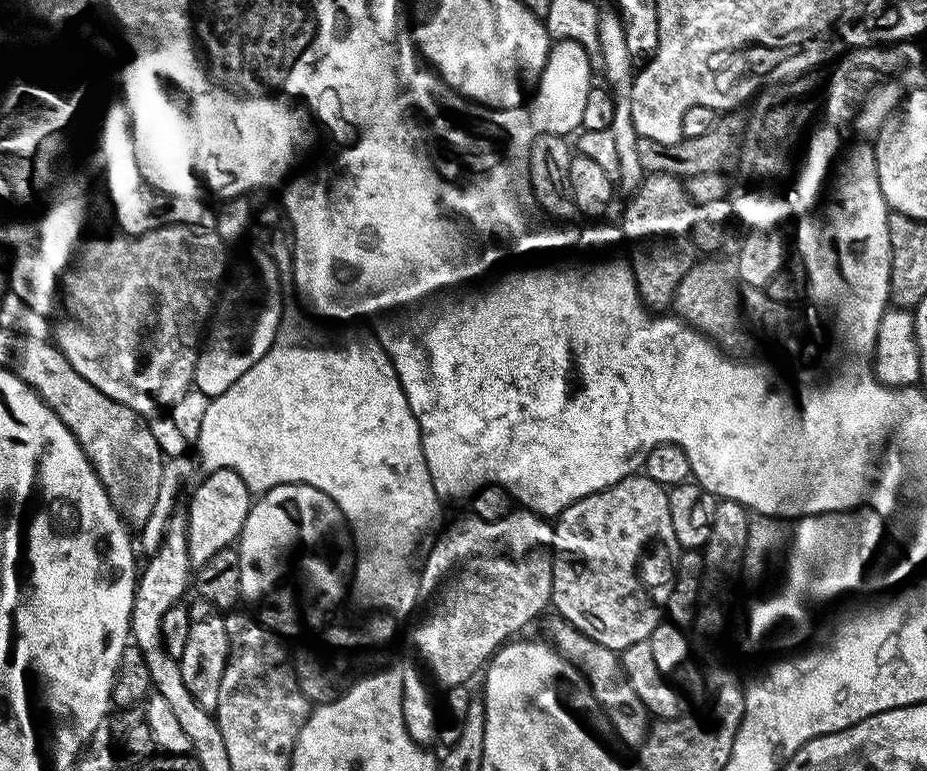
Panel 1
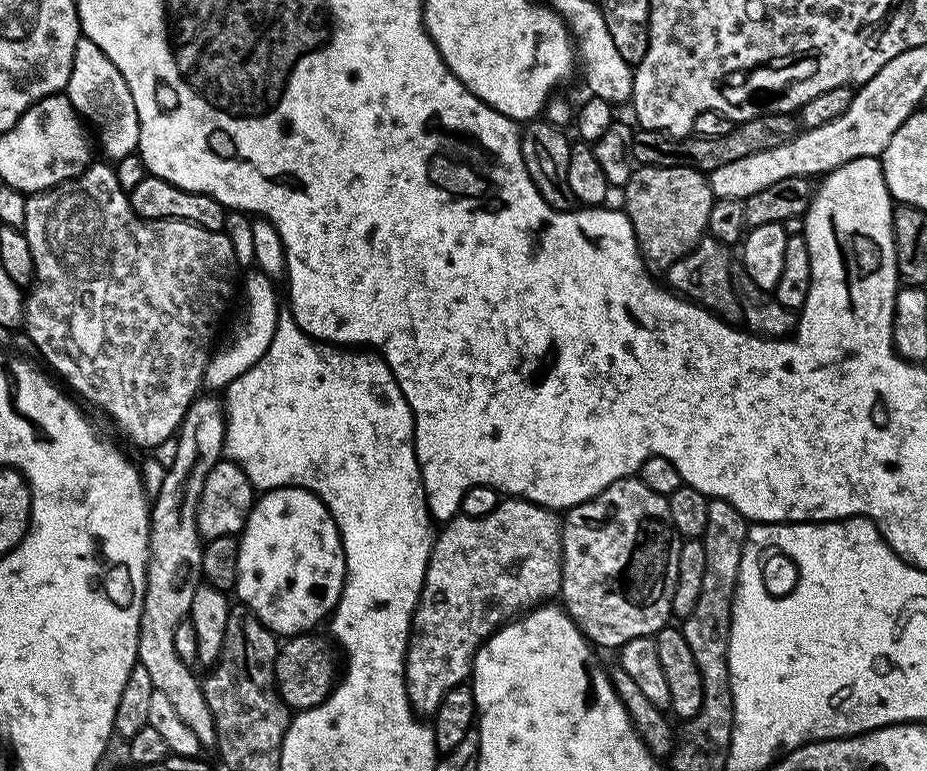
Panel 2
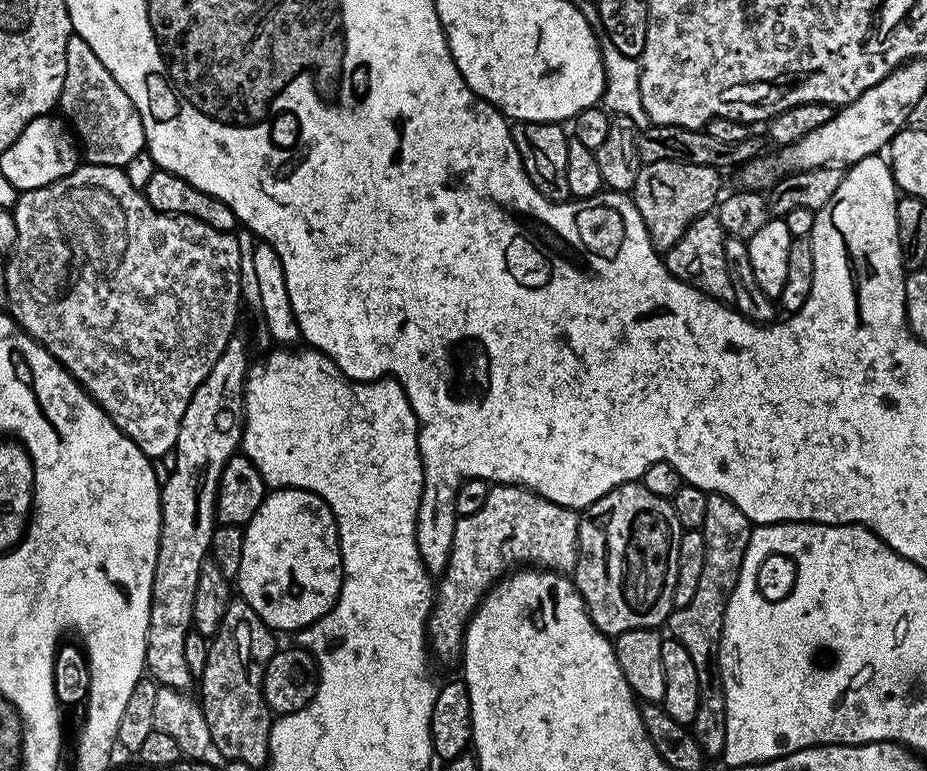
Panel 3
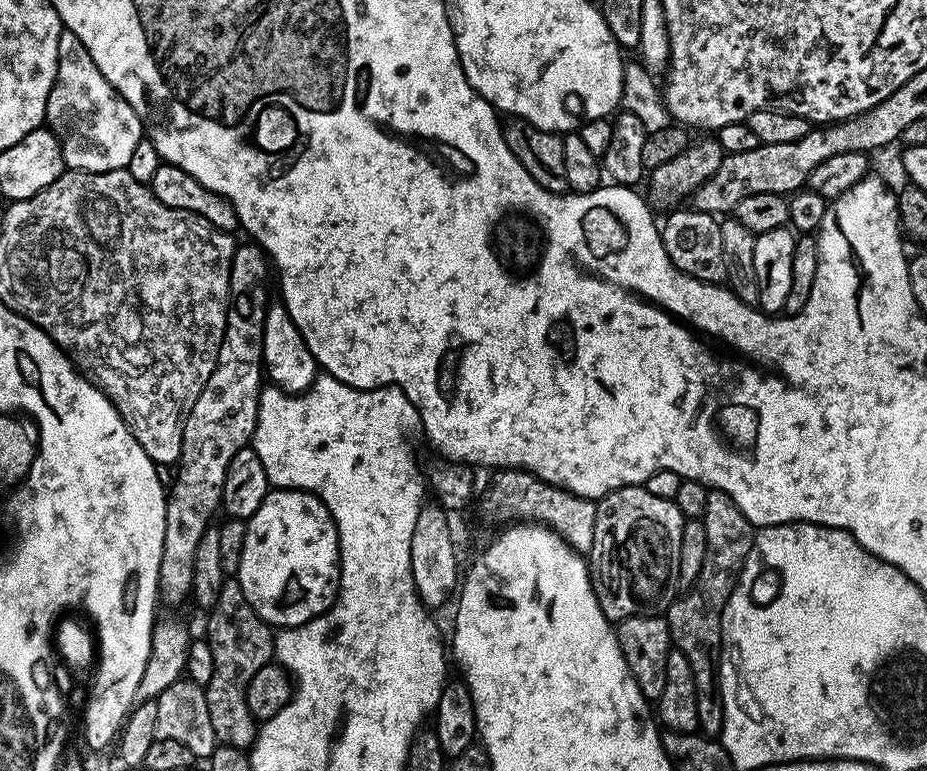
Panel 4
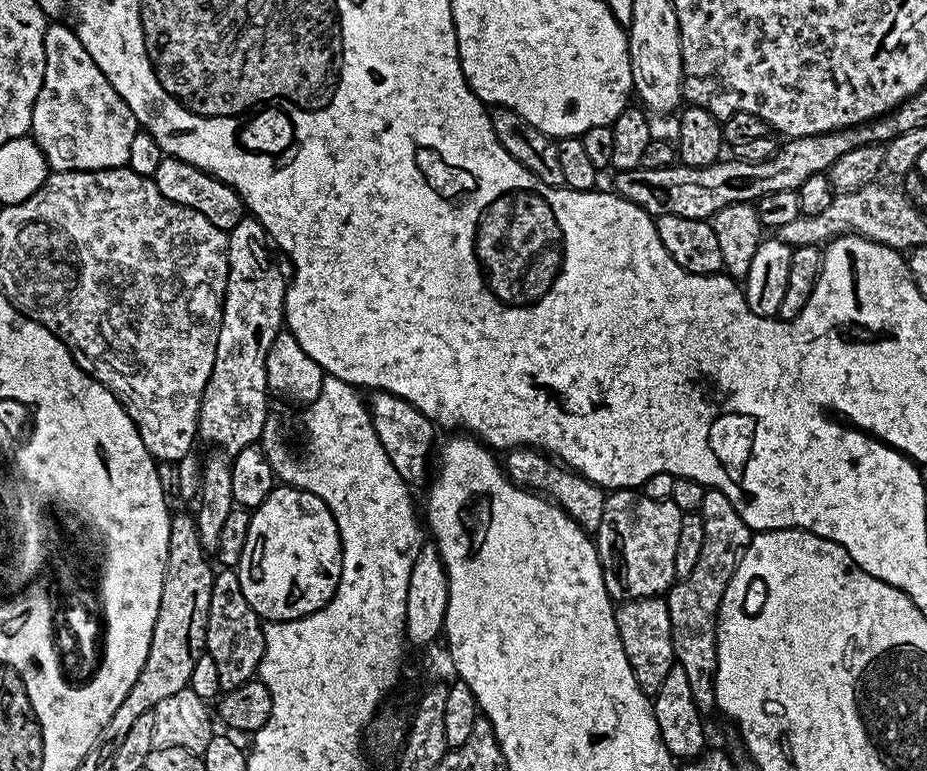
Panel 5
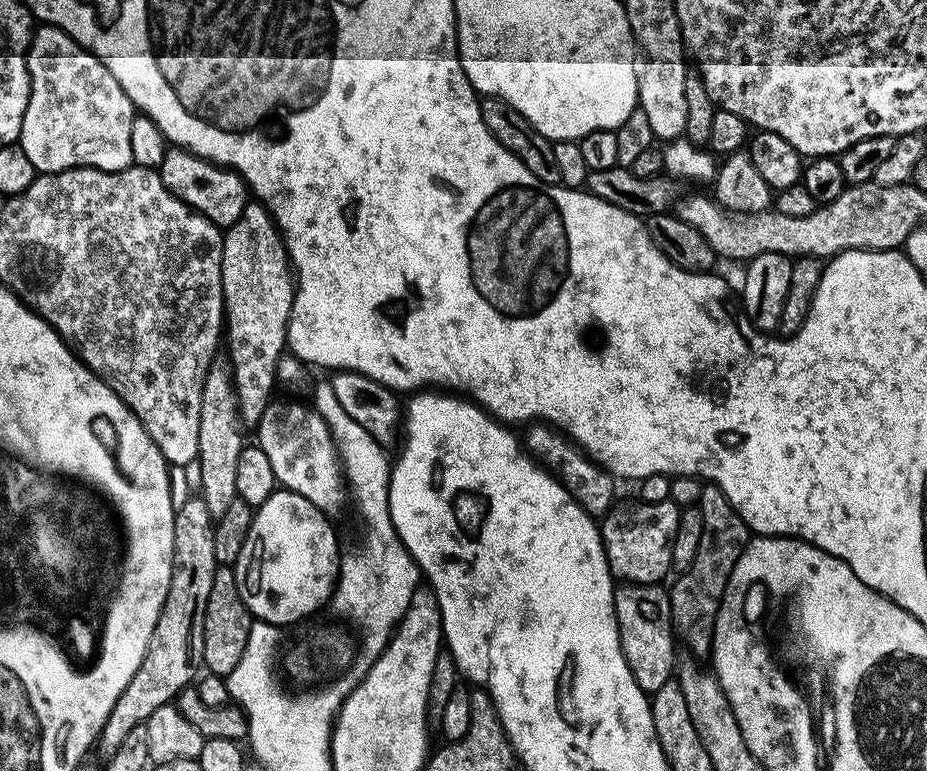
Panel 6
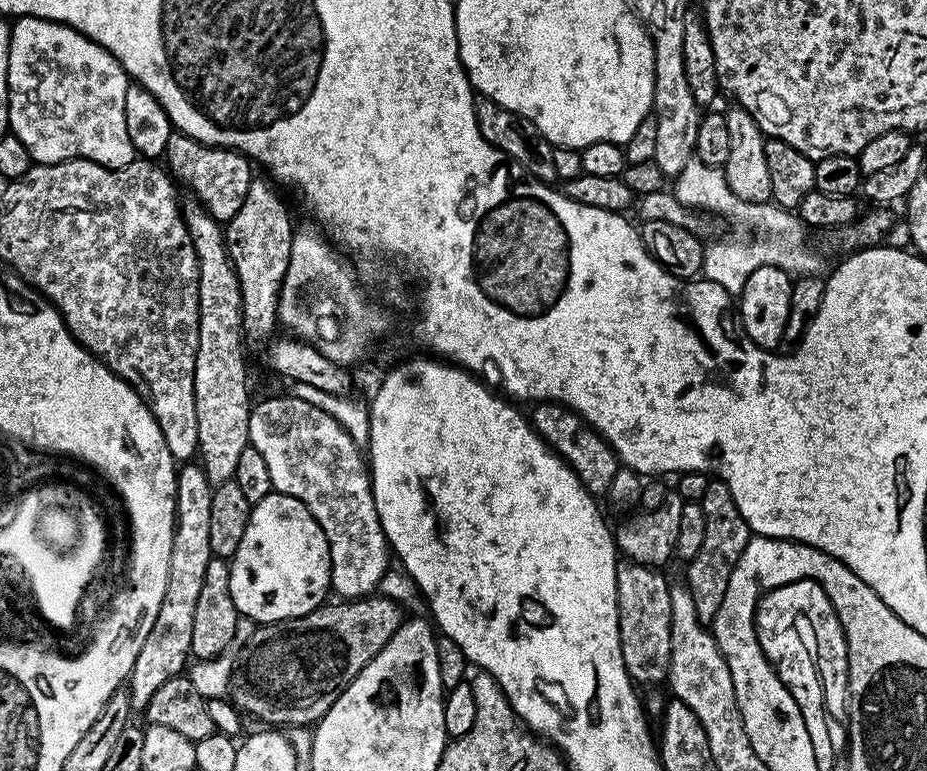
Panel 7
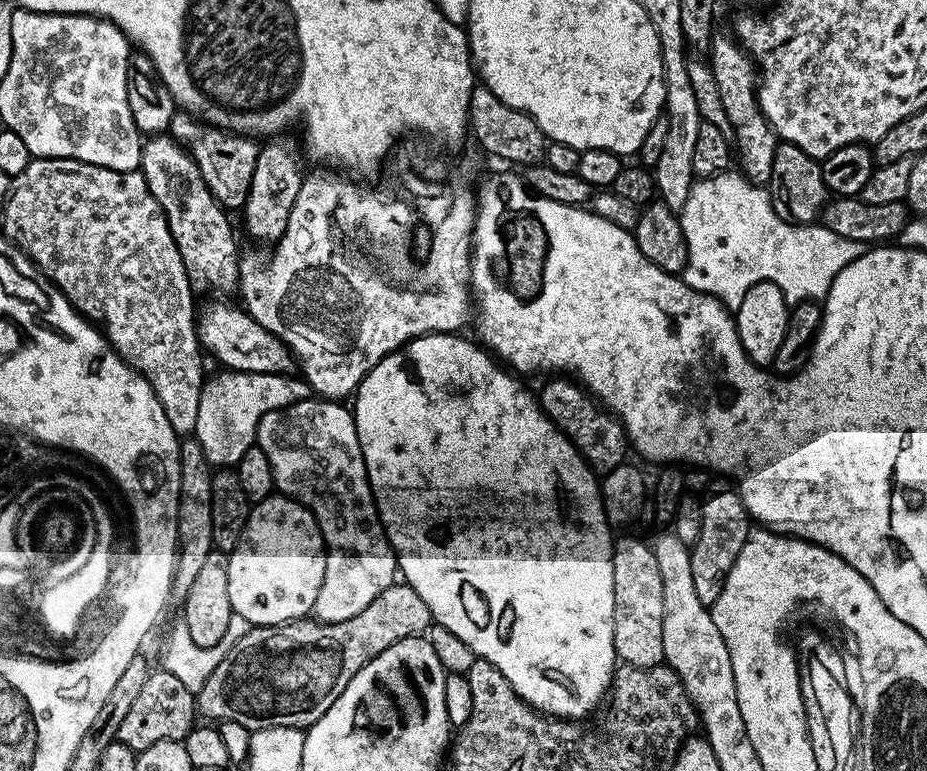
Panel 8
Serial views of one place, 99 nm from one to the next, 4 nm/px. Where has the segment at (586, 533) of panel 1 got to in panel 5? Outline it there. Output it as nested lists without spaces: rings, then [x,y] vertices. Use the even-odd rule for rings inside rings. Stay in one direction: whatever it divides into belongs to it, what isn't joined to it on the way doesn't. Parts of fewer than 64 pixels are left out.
[[[616,490],[608,496],[602,522],[594,533],[594,543],[600,556],[606,590],[613,601],[664,596],[676,583],[678,577],[674,570],[674,554],[678,550],[678,530],[682,526],[683,517],[684,513],[678,510],[678,506],[674,506],[672,500],[651,500],[640,490]]]

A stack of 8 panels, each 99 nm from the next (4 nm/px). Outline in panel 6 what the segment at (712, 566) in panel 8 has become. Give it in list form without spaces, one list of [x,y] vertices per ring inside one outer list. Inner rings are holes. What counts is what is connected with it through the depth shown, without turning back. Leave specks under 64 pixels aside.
[[[704,484],[698,507],[702,514],[698,554],[694,554],[694,562],[690,562],[688,569],[679,573],[675,577],[677,580],[670,584],[668,597],[672,603],[672,626],[677,637],[683,647],[685,644],[693,652],[689,652],[693,657],[704,658],[711,653],[718,610],[722,606],[730,574],[750,539],[750,529],[734,506],[730,506],[726,494],[722,494],[717,484]]]

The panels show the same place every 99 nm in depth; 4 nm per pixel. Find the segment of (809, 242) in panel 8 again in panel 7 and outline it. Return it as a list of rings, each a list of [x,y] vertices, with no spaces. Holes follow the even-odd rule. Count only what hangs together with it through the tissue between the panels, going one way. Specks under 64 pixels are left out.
[[[691,158],[674,178],[674,184],[679,204],[708,214],[717,212],[720,216],[737,216],[738,219],[745,220],[754,231],[768,232],[753,240],[716,240],[713,244],[709,243],[704,250],[703,279],[722,286],[722,290],[729,294],[739,294],[746,286],[746,278],[750,278],[750,274],[754,274],[758,266],[778,266],[789,274],[812,274],[819,269],[816,268],[820,264],[819,258],[808,249],[808,244],[804,241],[805,229],[801,221],[791,211],[775,203],[751,204],[740,200],[738,194],[734,194],[730,186],[726,186],[723,168],[711,168],[706,166],[706,162]]]

